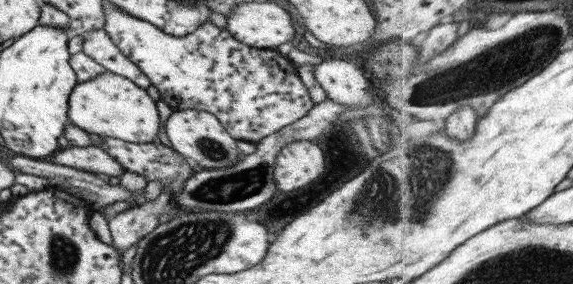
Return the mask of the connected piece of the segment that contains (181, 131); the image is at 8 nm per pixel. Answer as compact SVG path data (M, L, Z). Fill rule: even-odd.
M193 109L173 111L172 113L165 122L165 130L174 150L180 155L193 158L197 164L207 169L222 169L240 161L241 155L237 149L238 140L227 133L227 130L213 114Z

